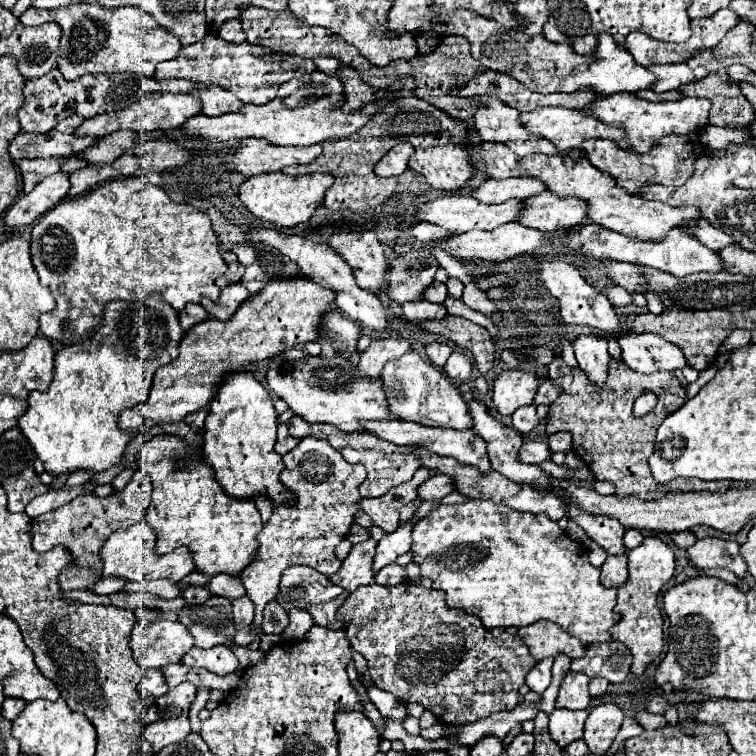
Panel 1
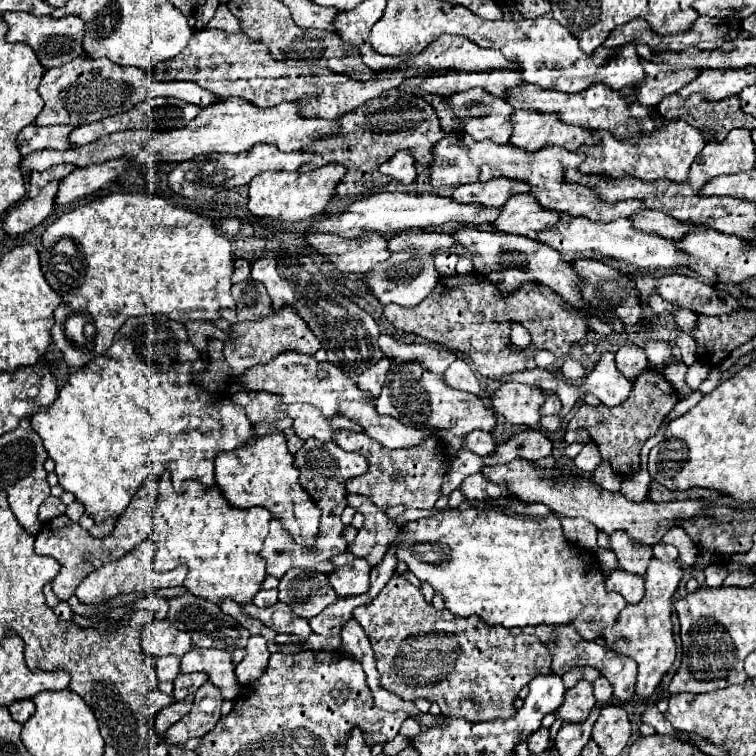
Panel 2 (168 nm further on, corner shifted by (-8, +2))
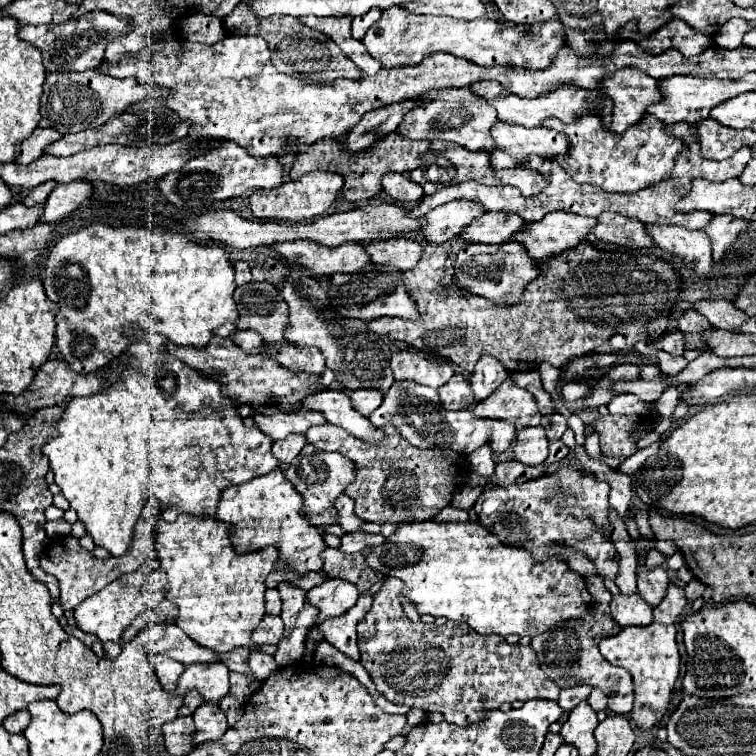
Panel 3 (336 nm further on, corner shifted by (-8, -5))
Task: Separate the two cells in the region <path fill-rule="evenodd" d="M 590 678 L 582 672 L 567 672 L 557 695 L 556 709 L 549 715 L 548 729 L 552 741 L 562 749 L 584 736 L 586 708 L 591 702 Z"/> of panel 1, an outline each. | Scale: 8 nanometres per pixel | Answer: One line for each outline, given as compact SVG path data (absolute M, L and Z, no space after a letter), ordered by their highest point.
M567 672L557 695L556 708L586 710L592 696L589 692L590 678L582 672Z
M553 709L549 715L548 729L552 741L562 749L584 736L585 710Z

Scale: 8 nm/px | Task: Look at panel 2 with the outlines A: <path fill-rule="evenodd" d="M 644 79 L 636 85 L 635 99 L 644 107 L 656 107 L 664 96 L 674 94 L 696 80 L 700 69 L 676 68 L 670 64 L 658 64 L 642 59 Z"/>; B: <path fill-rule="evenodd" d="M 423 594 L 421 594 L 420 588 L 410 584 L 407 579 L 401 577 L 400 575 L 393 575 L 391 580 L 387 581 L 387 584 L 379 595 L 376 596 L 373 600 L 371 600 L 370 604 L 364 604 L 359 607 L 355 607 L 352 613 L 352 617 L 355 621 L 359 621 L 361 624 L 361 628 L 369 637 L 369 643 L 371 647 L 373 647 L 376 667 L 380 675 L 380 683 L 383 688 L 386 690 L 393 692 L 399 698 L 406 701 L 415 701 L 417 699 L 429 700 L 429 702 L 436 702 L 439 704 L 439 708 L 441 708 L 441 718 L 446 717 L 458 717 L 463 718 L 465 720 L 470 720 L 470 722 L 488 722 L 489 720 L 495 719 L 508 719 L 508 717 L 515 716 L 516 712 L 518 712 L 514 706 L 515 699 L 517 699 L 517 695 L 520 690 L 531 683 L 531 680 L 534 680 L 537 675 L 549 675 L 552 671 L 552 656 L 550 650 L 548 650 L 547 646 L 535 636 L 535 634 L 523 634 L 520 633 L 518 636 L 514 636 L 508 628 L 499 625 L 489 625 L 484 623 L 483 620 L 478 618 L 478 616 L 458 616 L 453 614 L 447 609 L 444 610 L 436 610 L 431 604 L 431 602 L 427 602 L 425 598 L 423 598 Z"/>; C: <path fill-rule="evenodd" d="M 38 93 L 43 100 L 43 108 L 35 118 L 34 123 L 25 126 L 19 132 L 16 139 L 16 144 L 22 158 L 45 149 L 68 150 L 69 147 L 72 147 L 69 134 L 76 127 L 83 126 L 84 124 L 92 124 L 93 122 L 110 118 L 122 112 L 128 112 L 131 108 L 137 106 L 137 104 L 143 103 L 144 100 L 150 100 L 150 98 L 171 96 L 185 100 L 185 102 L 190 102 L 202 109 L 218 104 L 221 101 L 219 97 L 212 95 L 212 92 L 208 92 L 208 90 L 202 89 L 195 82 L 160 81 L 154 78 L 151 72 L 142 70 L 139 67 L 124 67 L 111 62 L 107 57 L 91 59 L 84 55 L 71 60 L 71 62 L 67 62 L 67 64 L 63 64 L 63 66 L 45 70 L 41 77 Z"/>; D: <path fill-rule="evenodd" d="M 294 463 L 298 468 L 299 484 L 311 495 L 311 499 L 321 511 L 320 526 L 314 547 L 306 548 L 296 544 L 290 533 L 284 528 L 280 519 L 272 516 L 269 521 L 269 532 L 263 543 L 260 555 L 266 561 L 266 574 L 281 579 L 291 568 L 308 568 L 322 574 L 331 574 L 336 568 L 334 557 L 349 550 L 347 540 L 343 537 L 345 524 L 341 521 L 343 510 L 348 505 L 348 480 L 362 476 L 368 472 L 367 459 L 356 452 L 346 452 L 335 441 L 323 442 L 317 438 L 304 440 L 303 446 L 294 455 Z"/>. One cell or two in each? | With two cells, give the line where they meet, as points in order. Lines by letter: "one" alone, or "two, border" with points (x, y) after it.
A: one
B: one
C: two, border (34, 123), (43, 126), (51, 124), (71, 124), (76, 126)
D: one

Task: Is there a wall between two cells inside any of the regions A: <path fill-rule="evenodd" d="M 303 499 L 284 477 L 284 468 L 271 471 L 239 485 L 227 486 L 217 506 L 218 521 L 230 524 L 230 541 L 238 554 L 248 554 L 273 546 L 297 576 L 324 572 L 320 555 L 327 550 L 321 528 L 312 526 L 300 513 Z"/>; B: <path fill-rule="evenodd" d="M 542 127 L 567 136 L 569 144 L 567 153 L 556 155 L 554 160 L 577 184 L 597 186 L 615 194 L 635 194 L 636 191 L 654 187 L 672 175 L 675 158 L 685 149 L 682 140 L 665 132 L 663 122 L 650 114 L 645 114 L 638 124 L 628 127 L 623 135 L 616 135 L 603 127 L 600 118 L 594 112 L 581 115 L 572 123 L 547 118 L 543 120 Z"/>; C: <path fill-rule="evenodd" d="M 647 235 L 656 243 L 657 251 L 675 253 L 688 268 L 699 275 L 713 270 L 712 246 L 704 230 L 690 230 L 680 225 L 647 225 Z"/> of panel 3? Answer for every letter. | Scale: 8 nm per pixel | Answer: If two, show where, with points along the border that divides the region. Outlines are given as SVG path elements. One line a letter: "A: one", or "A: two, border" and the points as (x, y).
A: one
B: one
C: one

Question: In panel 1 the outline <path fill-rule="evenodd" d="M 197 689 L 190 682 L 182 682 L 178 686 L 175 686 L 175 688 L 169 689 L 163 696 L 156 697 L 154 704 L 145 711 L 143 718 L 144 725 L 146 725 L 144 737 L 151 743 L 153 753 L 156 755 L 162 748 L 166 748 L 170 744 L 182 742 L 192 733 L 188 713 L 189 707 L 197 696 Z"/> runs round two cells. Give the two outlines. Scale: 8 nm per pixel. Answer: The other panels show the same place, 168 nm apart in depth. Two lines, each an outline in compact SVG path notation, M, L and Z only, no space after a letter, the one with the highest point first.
M182 682L163 696L156 697L154 704L145 711L144 725L161 719L176 718L176 715L188 715L189 707L197 696L197 689L190 682Z
M176 715L176 718L161 719L146 725L144 737L151 743L153 753L157 755L162 748L186 739L192 733L189 724L188 715Z

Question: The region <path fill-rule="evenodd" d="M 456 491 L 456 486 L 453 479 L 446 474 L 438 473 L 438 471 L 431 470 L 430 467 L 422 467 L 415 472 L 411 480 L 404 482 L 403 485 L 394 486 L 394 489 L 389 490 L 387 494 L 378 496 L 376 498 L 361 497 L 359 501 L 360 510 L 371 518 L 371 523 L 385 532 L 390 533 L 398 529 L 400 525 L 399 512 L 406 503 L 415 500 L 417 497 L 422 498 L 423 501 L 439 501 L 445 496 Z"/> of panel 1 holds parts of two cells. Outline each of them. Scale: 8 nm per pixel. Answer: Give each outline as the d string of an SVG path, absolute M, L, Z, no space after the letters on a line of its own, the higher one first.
M422 467L415 472L411 480L403 485L394 486L387 494L376 498L361 497L359 501L360 510L371 518L371 523L385 532L390 533L398 529L400 525L399 512L406 503L418 497L419 486L423 485L428 478L436 476L438 471L430 467Z
M437 473L436 476L428 478L422 486L419 486L418 497L423 501L439 501L455 491L456 486L453 479L446 474Z

